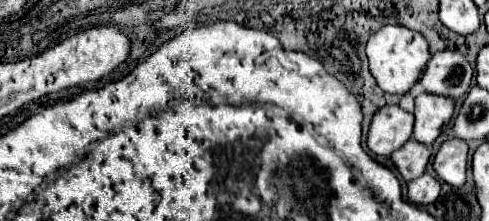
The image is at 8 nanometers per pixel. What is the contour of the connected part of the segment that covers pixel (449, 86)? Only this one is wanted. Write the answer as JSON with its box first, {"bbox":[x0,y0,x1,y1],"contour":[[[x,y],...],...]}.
{"bbox":[420,52,472,100],"contour":[[[438,52],[426,64],[420,84],[428,94],[442,94],[452,100],[462,98],[472,84],[472,66],[458,52]]]}

